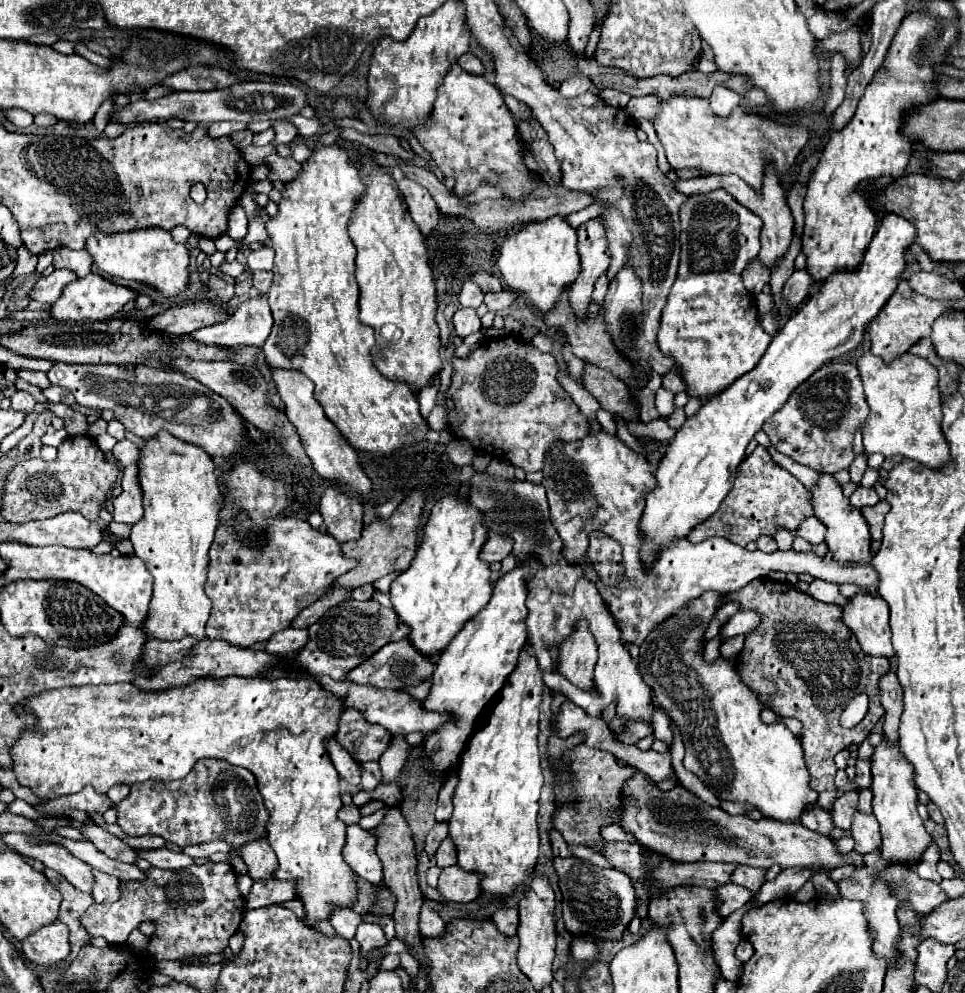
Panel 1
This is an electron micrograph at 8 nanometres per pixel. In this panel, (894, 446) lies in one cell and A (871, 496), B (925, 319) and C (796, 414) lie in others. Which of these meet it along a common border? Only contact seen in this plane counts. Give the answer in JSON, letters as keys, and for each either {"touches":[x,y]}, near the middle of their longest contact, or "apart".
{"A":"apart","B":{"touches":[883,359]},"C":{"touches":[864,394]}}

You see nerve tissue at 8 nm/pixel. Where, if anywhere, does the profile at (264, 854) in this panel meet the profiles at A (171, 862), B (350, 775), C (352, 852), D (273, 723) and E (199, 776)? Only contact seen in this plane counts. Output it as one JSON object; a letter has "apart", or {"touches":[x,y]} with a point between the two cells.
{"A":"apart","B":"apart","C":"apart","D":{"touches":[275,856]},"E":{"touches":[251,842]}}

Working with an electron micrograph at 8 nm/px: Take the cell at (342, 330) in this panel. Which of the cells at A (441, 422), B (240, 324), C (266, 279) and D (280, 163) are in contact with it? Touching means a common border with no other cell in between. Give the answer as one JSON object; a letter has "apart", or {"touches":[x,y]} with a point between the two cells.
{"A":{"touches":[434,429]},"B":{"touches":[272,319]},"C":{"touches":[272,282]},"D":{"touches":[297,177]}}

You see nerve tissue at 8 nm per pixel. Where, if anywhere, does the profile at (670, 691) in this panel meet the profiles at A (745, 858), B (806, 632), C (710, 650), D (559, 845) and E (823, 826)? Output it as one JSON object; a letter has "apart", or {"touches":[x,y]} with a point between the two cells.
{"A":{"touches":[777,821]},"B":{"touches":[808,770]},"C":{"touches":[707,661]},"D":"apart","E":{"touches":[807,809]}}

